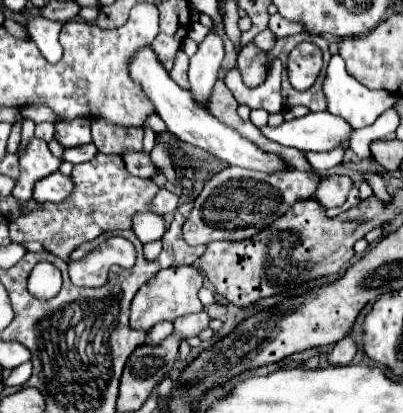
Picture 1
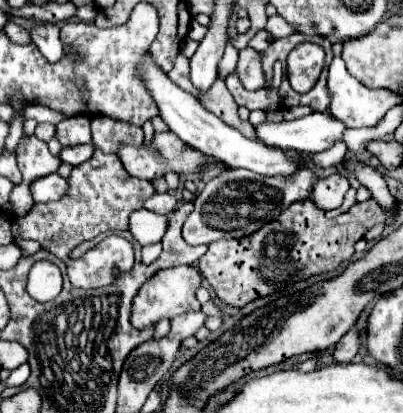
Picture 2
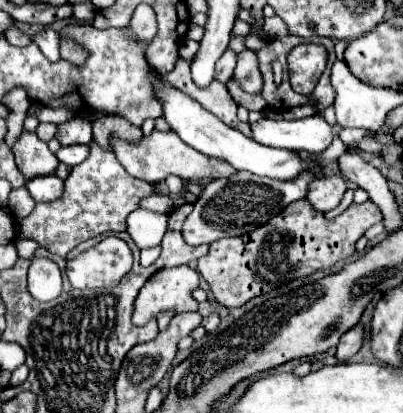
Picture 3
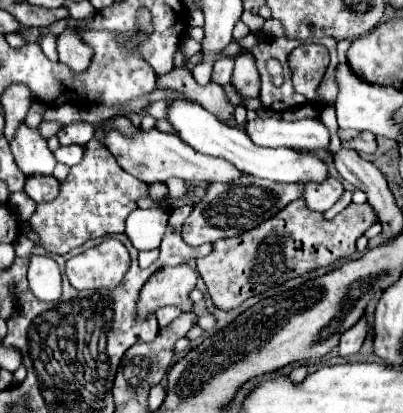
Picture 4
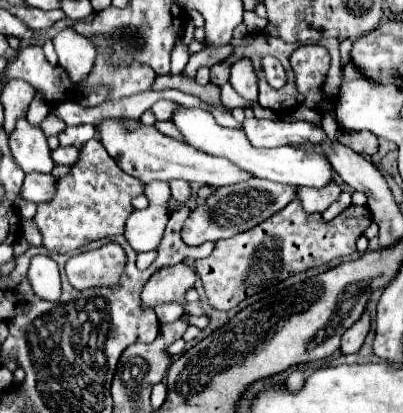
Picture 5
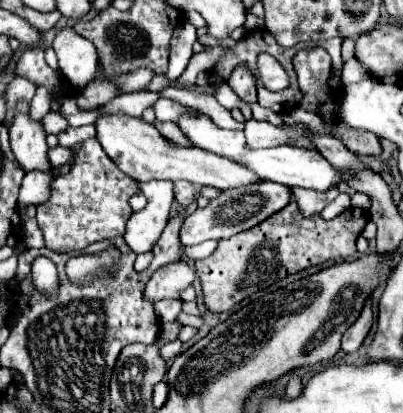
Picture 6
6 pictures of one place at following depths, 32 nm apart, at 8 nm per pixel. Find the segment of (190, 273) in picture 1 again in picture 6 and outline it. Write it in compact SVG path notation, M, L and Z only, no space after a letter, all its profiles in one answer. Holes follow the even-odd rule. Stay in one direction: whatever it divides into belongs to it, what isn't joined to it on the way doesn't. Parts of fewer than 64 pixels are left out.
M174 262L158 268L146 284L144 298L154 304L160 300L180 300L182 290L192 286L196 274L186 262Z

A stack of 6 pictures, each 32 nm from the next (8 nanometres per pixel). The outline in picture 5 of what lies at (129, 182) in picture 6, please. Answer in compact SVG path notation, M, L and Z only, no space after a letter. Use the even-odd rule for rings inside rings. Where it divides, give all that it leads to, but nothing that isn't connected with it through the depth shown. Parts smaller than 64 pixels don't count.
M92 138L82 146L80 160L62 180L58 180L56 196L38 206L32 222L42 234L44 248L56 254L66 254L86 242L124 234L124 222L134 210L132 198L140 194L144 194L144 184L120 170L100 140Z

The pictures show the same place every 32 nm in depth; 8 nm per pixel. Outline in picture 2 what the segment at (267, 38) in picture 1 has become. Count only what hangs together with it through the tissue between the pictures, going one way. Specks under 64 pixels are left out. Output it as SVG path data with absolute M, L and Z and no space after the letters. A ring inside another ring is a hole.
M260 30L260 32L248 42L248 46L256 48L256 50L264 50L264 48L268 48L268 46L272 44L272 40L274 40L274 38L270 38L270 34L268 34L266 30Z

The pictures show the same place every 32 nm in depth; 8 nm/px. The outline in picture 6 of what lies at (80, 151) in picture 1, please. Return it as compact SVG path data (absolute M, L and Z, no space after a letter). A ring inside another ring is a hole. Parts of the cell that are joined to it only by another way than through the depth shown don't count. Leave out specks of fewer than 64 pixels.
M58 146L58 148L50 148L48 150L48 158L50 158L50 164L54 166L54 168L58 168L58 166L62 166L62 164L68 164L68 162L72 162L74 160L74 150L72 148L62 148L62 146Z

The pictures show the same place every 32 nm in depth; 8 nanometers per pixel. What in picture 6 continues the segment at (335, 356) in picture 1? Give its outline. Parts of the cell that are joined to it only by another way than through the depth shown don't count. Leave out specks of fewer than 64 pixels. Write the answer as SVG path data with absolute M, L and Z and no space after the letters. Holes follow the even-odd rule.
M366 302L360 318L344 332L344 336L342 336L342 350L346 354L356 352L362 346L366 334L370 332L370 326L372 326L372 310L370 310L370 302Z

